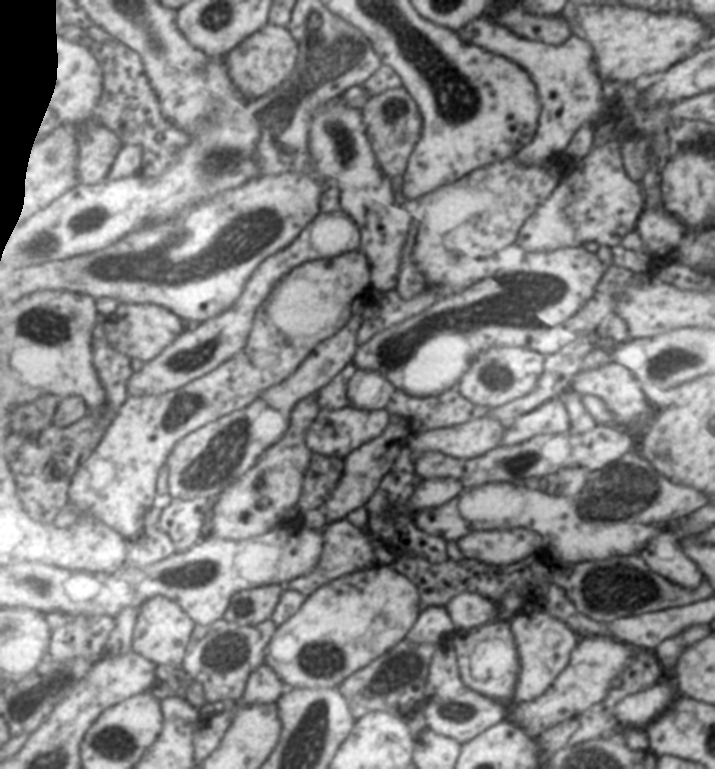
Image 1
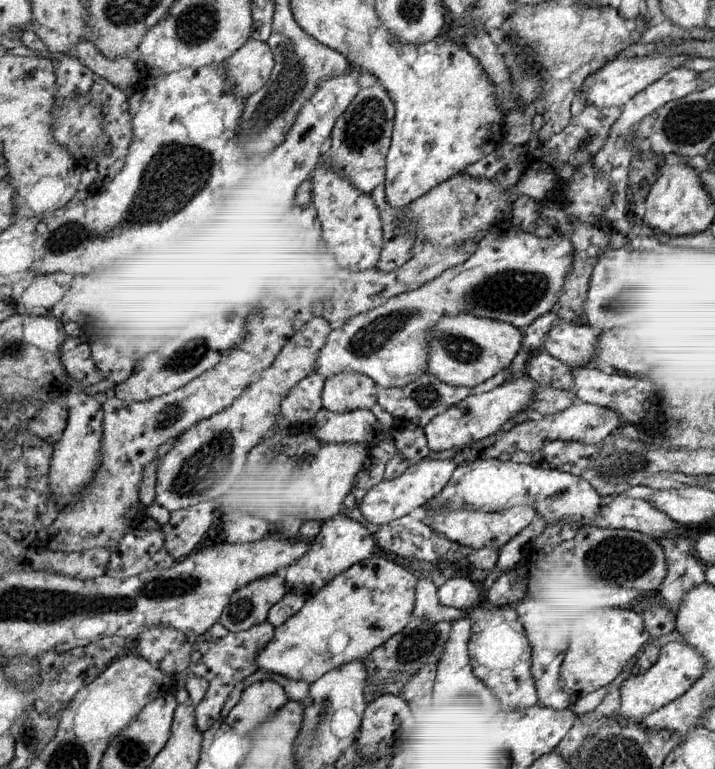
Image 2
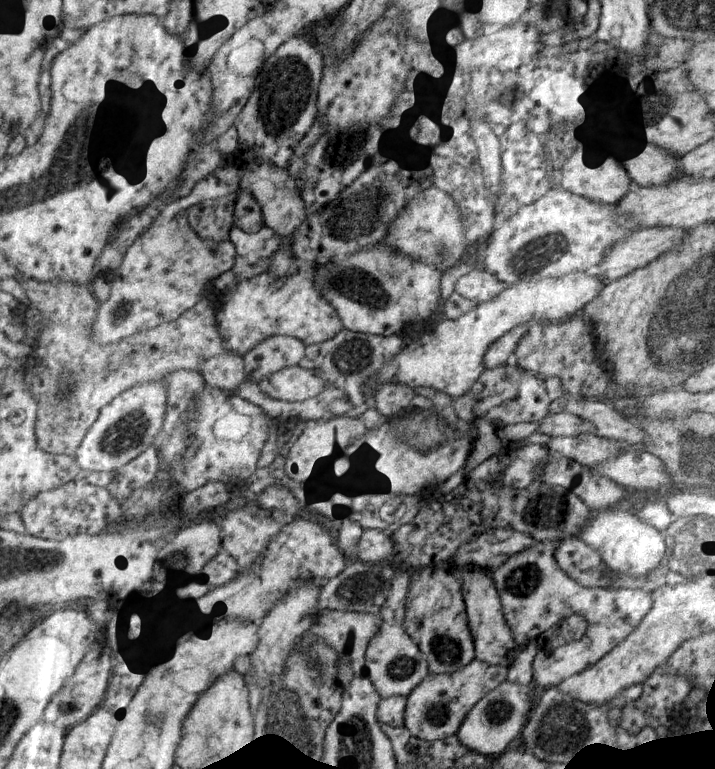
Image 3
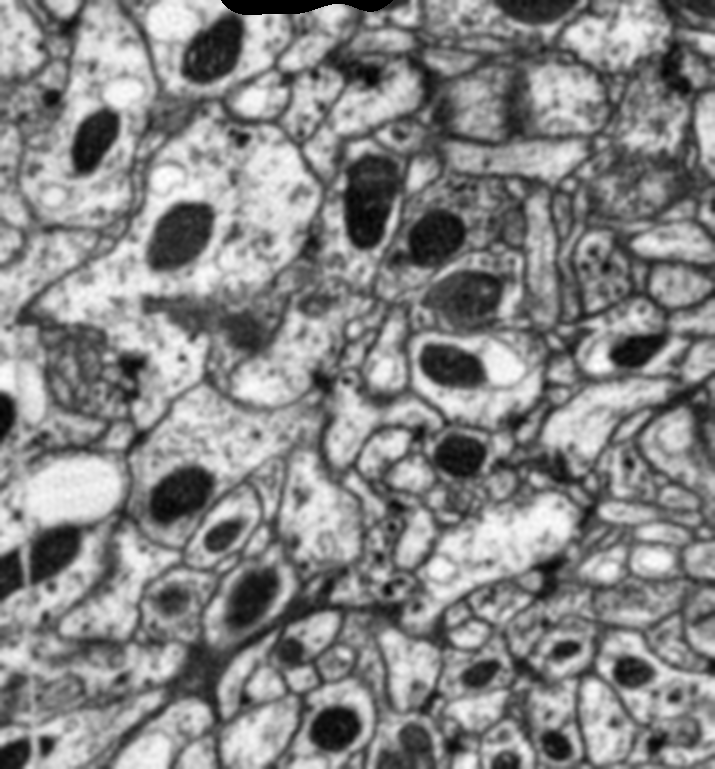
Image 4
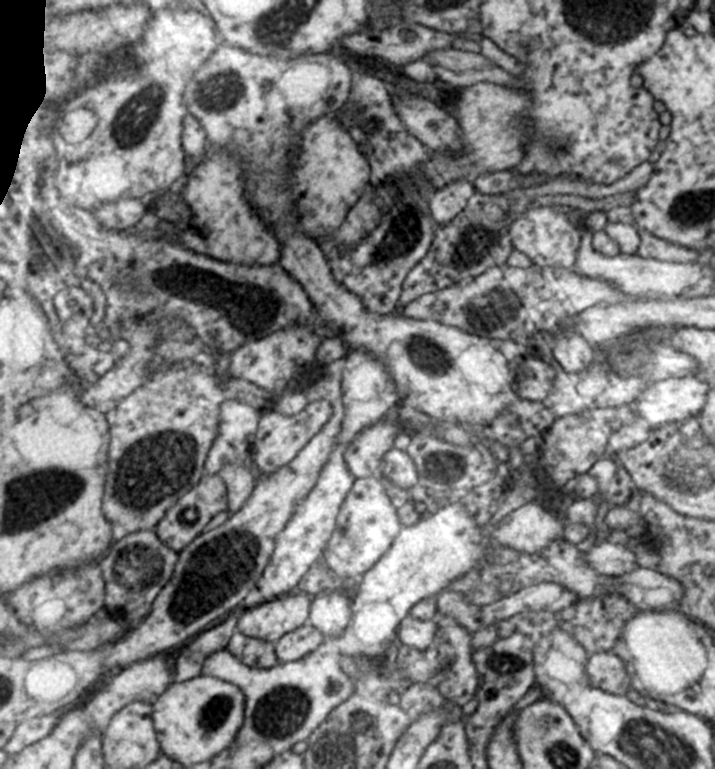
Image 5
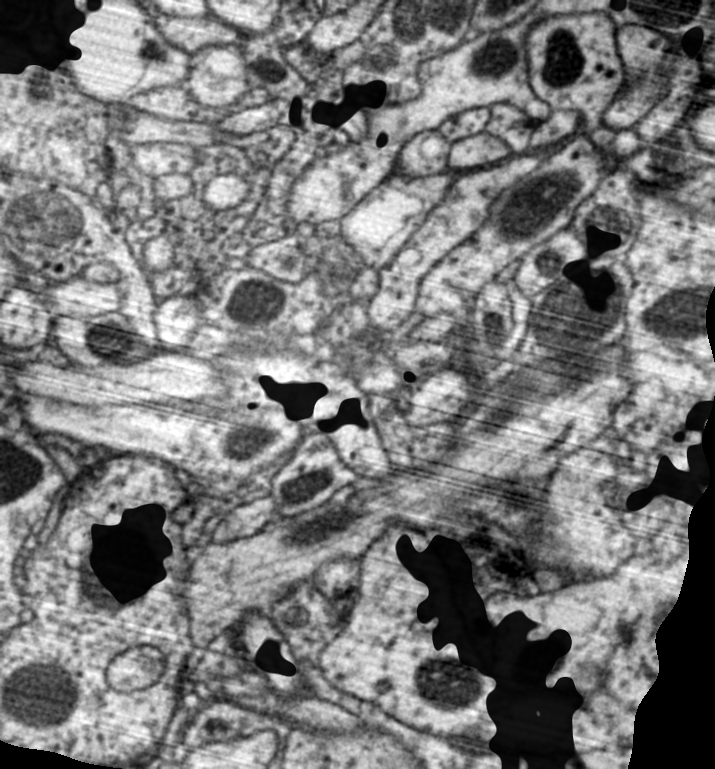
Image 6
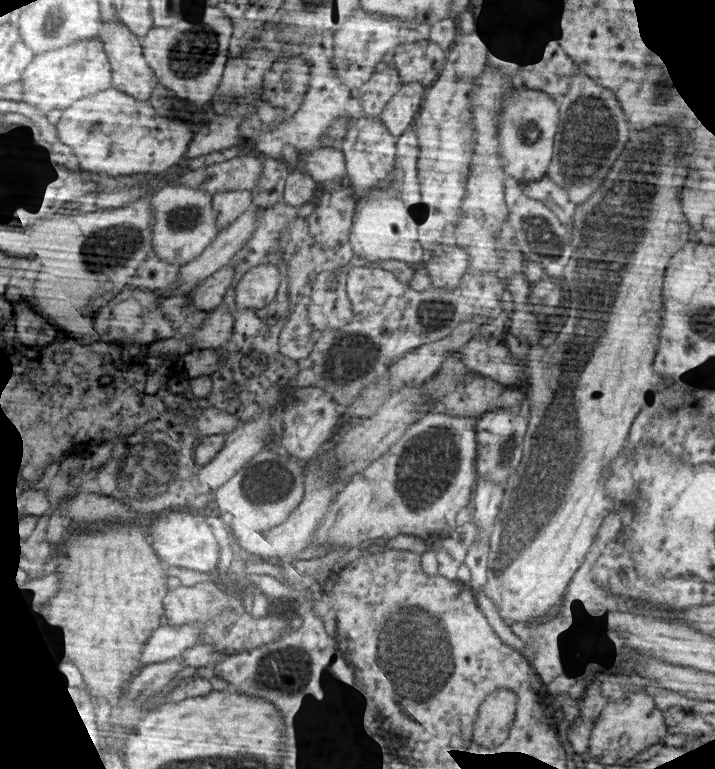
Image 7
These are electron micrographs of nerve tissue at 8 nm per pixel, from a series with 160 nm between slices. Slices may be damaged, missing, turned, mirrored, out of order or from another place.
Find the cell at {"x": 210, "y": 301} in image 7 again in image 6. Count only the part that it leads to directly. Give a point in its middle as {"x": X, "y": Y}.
{"x": 153, "y": 158}

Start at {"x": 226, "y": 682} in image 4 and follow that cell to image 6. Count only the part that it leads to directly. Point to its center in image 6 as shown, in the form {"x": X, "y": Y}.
{"x": 558, "y": 123}

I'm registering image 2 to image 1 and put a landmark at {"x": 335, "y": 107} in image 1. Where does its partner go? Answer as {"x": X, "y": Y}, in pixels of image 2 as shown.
{"x": 314, "y": 117}

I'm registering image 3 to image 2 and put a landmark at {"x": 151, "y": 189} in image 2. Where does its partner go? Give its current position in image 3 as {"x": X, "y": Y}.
{"x": 73, "y": 149}

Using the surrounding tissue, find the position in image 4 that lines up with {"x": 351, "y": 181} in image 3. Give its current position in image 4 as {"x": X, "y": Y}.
{"x": 439, "y": 272}

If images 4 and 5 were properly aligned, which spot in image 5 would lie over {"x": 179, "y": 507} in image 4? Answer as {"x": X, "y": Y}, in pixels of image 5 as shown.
{"x": 158, "y": 474}

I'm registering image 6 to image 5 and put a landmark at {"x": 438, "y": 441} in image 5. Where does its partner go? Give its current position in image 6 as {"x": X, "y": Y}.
{"x": 289, "y": 296}

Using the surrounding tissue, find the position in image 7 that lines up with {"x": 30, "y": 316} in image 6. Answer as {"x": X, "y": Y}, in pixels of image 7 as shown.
{"x": 199, "y": 547}

